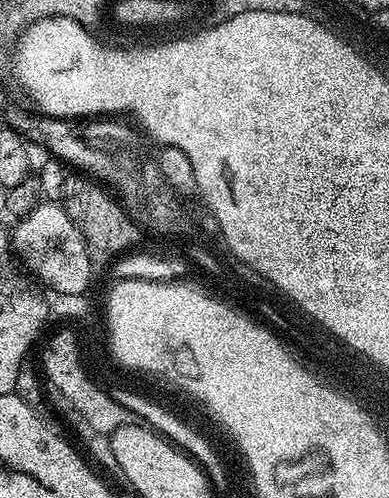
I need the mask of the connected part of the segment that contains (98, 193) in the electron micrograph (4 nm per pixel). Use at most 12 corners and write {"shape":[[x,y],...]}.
{"shape":[[65,174],[62,206],[93,261],[141,246],[103,183]]}

